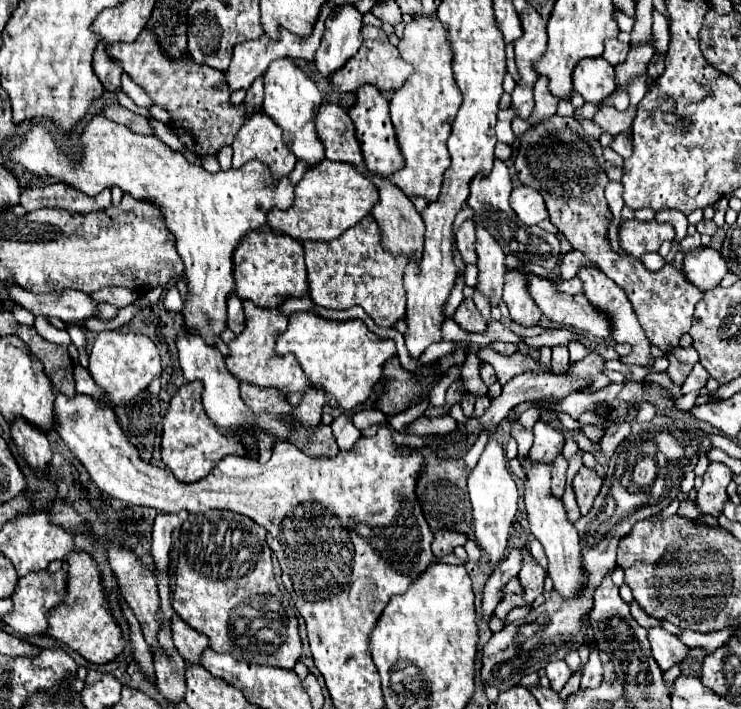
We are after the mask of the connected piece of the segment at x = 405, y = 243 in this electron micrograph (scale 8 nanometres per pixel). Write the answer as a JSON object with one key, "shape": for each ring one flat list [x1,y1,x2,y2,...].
{"shape":[[365,172,371,180,375,180,375,186,379,188,379,202,373,208,373,218,377,220,381,232,383,232,383,246,387,250,391,250,393,254,407,254,409,258,415,254,421,254,423,250,423,236,425,236,425,226,423,220,419,216,419,212,415,210,415,206,411,204,411,200,403,194,403,190,399,190,395,184,389,182,389,178,377,178,377,174]]}

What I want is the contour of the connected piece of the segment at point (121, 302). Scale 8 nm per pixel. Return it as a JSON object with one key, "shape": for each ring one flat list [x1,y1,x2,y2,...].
{"shape":[[103,288,95,294,91,294,91,298,95,298,95,302,109,302,115,308,125,308,139,298,139,292,127,290,127,288]]}

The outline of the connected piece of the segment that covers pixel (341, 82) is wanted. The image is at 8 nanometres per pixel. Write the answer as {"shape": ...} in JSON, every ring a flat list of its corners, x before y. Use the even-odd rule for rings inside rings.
{"shape":[[363,26,361,34,363,34,363,44,361,44,359,52,343,68,339,68,335,74,329,76,329,82,333,84,333,90,339,92,339,94,345,94,345,92,355,94,365,84,371,84,379,92,387,92,387,94,399,90,405,84,405,80,409,78,411,66,407,66,403,62,399,50,393,44,389,44,387,34,381,28]]}

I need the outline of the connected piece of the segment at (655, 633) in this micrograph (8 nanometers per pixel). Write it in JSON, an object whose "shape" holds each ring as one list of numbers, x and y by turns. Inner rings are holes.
{"shape":[[651,628,649,642,653,658,663,672,667,672,675,664,681,664,689,656,689,648,677,636,665,632,663,628]]}

